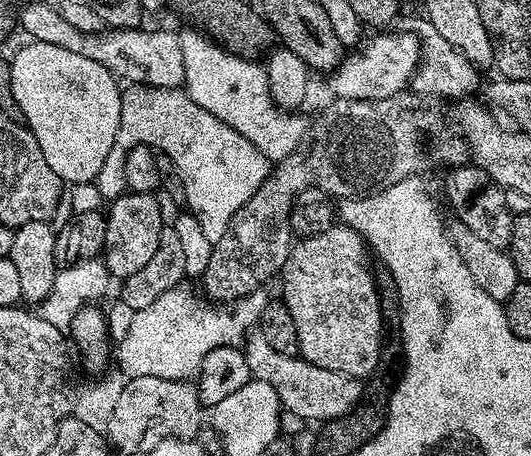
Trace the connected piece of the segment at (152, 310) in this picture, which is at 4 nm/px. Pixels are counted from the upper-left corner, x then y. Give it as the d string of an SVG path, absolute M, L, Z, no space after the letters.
M187 285L173 288L169 293L157 297L149 309L141 309L130 316L122 299L106 310L107 331L112 342L117 343L113 359L124 371L127 379L137 377L165 377L191 381L205 361L205 353L213 353L218 347L234 347L244 342L245 336L258 324L259 315L269 301L266 290L252 291L230 305L206 301L202 294L194 295Z

